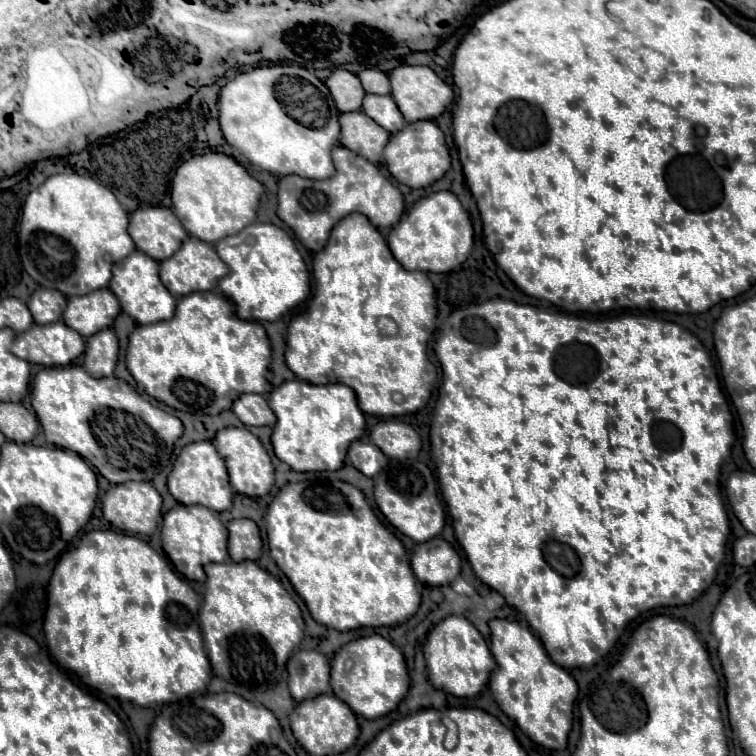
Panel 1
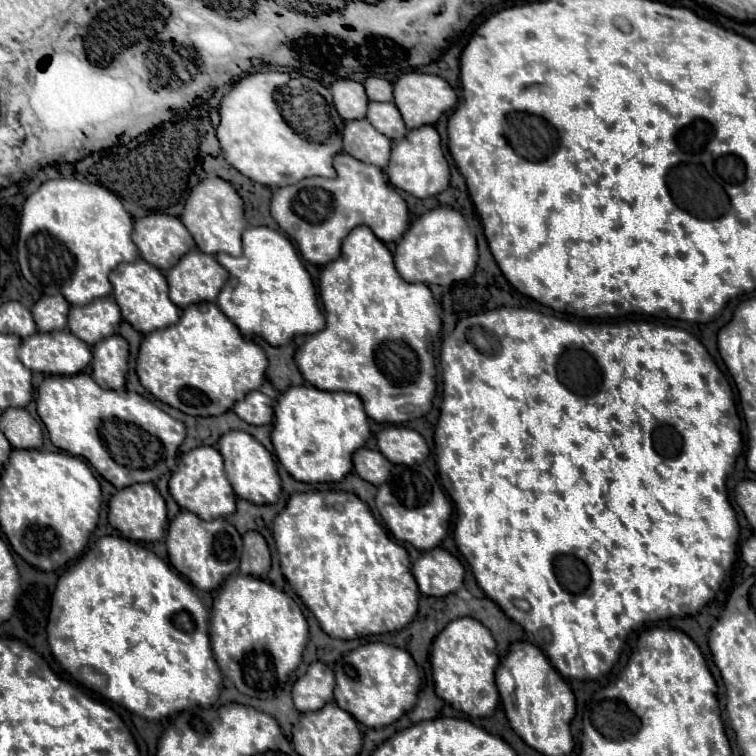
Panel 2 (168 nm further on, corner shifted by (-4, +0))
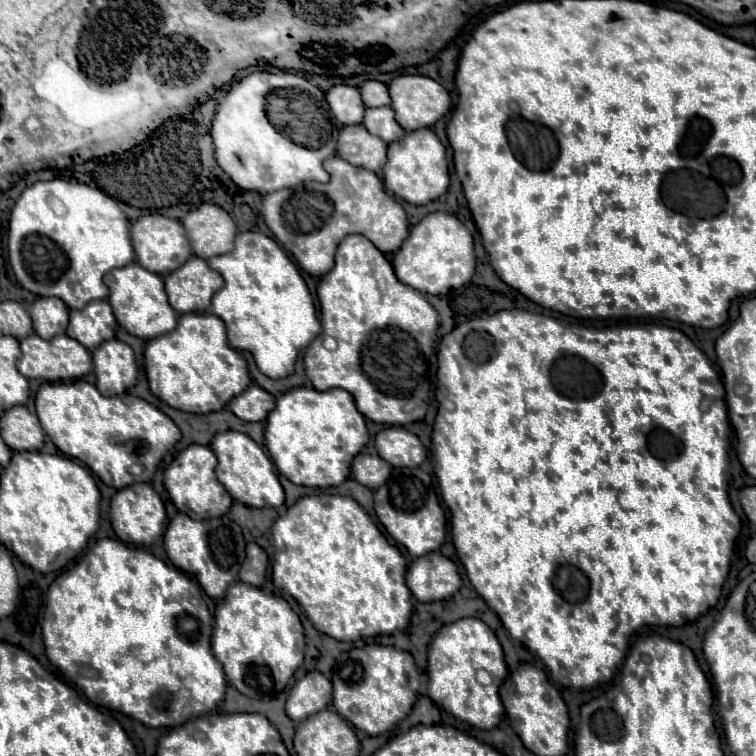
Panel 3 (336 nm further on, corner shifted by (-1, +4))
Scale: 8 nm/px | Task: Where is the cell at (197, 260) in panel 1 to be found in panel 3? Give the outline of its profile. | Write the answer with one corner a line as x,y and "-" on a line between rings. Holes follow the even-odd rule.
191,255
179,269
165,275
165,293
177,313
209,311
211,299
223,285
221,273
211,269
205,259

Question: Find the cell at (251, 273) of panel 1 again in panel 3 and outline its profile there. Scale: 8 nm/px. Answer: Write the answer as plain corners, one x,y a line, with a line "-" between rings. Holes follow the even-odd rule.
243,231
235,239
235,251
211,257
209,267
219,271
225,281
213,297
211,311
225,321
229,345
251,351
261,373
271,379
293,373
299,349
321,333
321,323
313,297
291,257
275,239
259,231

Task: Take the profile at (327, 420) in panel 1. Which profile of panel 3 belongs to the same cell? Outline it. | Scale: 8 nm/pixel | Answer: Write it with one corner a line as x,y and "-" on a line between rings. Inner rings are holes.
295,387
283,393
277,399
275,409
267,417
265,441
275,461
279,473
283,473
291,483
307,485
307,487
337,487
341,485
351,471
353,457
363,449
369,439
369,431
365,425
365,417
357,411
353,395
345,389
329,389
317,391
313,387

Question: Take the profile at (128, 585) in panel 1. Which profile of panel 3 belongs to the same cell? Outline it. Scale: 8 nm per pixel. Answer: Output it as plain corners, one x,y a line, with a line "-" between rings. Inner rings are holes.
99,539
87,553
85,553
73,569
64,571
51,583
49,593
47,593
47,601
45,607
45,615
42,624
43,643
45,646
45,653
49,657
49,661
69,679
73,681
77,687
81,687
88,700
95,705
103,705
115,711
121,711
137,721
141,721
147,727
177,727
181,723
185,723
189,717
197,717
203,713
209,713
215,705
219,705
223,701
225,695
225,673
221,669
221,663
213,657
211,651
211,629
213,629
213,617
207,611
207,605
203,605
203,595
199,585
185,575
183,571
179,571
177,567
153,557
149,551
127,545
119,539
-
73,665
91,665
93,669
99,671
99,679
87,679
79,675
79,667

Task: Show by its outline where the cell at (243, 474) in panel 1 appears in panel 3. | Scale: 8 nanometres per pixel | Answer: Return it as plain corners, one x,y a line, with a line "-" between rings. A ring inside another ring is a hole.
239,431
217,433
211,441
211,449
219,461
215,473
233,499
237,499
249,507
281,507
283,505
285,495
283,495
283,487
275,475
273,463
249,435
239,433

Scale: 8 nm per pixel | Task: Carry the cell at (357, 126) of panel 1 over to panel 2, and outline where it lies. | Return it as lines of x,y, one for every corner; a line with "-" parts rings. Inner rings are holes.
366,119
346,123
342,139
344,153
356,157
358,161
386,169
392,151
392,141
386,135
378,133

